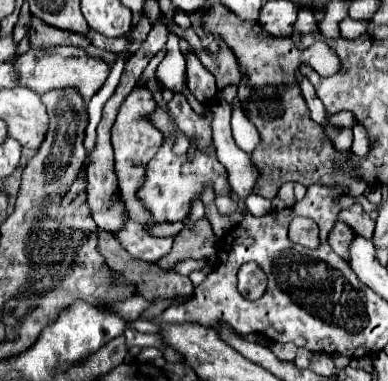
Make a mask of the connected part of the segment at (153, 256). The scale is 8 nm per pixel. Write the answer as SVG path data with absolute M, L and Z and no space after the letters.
M128 219L126 231L122 231L122 239L116 239L130 255L156 263L172 249L172 237L152 237L144 231L140 223L134 223Z

